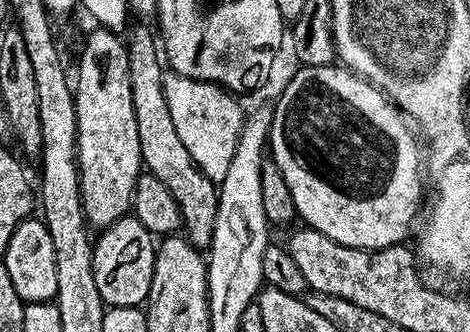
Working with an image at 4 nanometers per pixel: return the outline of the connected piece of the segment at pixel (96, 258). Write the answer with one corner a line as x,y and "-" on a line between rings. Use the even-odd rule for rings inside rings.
125,217
97,235
92,248
93,275
101,301
108,307
140,307
150,293
151,275
155,269
157,244
152,232
134,217

